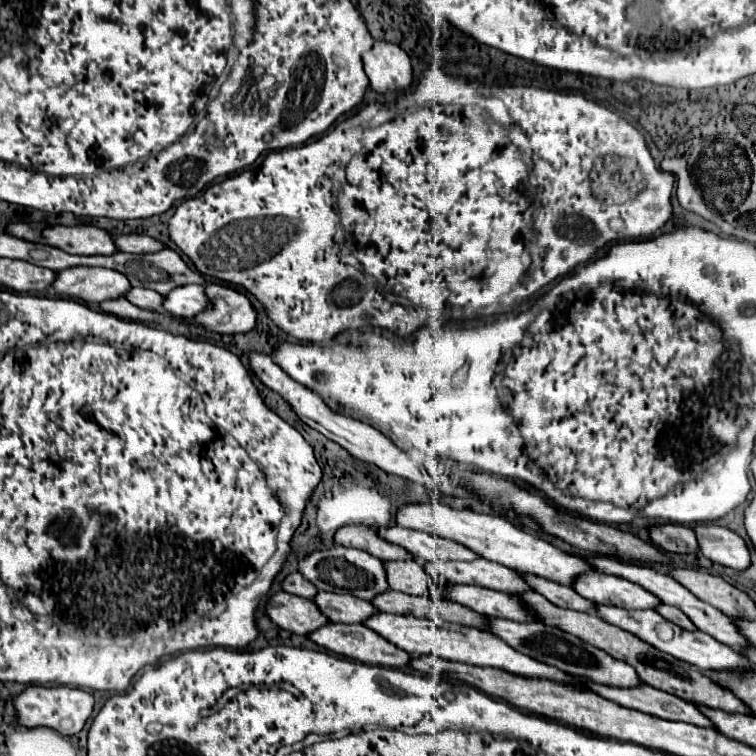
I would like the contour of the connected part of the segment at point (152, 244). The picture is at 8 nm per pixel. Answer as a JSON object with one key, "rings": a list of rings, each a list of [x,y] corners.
{"rings":[[[121,235],[115,239],[119,251],[127,251],[127,253],[153,253],[153,251],[159,251],[159,249],[165,249],[167,245],[161,243],[159,239],[155,237],[149,237],[149,235]]]}

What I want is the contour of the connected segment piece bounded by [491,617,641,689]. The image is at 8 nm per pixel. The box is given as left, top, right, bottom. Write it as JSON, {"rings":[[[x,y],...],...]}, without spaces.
{"rings":[[[491,617],[491,633],[501,637],[507,645],[513,649],[519,649],[521,653],[543,661],[547,665],[553,665],[565,673],[571,673],[575,677],[587,677],[589,681],[601,683],[601,685],[611,685],[611,687],[623,687],[631,689],[631,685],[639,685],[639,677],[631,665],[625,661],[619,661],[611,657],[609,653],[603,653],[603,649],[587,645],[585,641],[579,641],[579,637],[571,637],[569,633],[563,633],[561,629],[551,629],[549,625],[543,623],[515,623],[509,619],[497,619]]]}

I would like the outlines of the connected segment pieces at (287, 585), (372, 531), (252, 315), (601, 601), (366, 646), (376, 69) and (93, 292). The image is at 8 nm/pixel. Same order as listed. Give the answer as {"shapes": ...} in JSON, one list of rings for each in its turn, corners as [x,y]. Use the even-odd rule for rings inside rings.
{"shapes":[[[[301,573],[287,575],[287,579],[283,581],[283,589],[287,593],[299,595],[299,597],[307,597],[307,599],[313,599],[315,593],[319,593],[319,589],[315,589],[315,585],[311,585]]],[[[345,525],[335,533],[335,543],[345,545],[345,547],[357,547],[363,549],[381,561],[407,561],[415,559],[411,553],[407,553],[403,547],[385,541],[379,537],[375,527],[367,525]]],[[[209,283],[205,291],[211,307],[195,317],[201,327],[217,333],[247,333],[255,329],[259,313],[245,293],[221,283]]],[[[597,571],[577,577],[573,589],[597,605],[615,605],[621,609],[657,609],[661,605],[661,601],[641,585]]],[[[329,623],[329,625],[323,625],[321,629],[313,631],[309,635],[309,639],[315,641],[317,645],[321,645],[321,647],[333,651],[333,653],[339,653],[339,655],[345,655],[345,657],[349,657],[353,661],[361,661],[361,663],[369,663],[369,665],[383,665],[383,667],[401,669],[401,667],[407,667],[411,663],[409,653],[405,653],[397,645],[391,645],[387,639],[379,637],[379,633],[375,633],[373,629],[367,629],[361,623],[355,623],[355,625]]],[[[375,41],[373,49],[363,55],[363,65],[371,89],[381,95],[407,91],[413,85],[411,59],[393,43]]],[[[71,267],[57,273],[53,289],[59,295],[81,299],[85,303],[101,303],[121,299],[131,283],[117,271],[103,267]]]]}

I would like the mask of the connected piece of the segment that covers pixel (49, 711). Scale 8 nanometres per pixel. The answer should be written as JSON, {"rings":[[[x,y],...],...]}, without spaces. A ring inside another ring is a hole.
{"rings":[[[33,685],[15,697],[15,709],[17,709],[17,717],[21,725],[49,727],[61,735],[75,735],[83,729],[85,721],[89,719],[93,711],[93,695],[75,687],[49,687],[47,689],[41,685]]]}

